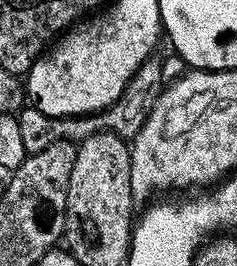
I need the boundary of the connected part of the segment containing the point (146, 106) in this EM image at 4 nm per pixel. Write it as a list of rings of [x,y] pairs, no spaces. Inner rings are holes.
[[[154,53],[139,65],[139,69],[131,77],[131,81],[125,87],[124,93],[116,99],[105,111],[99,111],[95,115],[83,115],[67,119],[52,119],[50,115],[44,115],[37,107],[26,106],[17,115],[19,121],[19,134],[23,136],[23,149],[26,155],[34,155],[47,148],[52,142],[60,139],[80,141],[100,131],[109,131],[111,134],[120,135],[126,141],[131,141],[143,129],[143,125],[149,120],[149,115],[161,96],[163,80],[161,78],[160,54]]]

